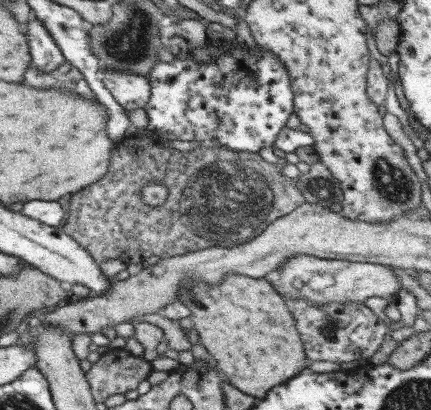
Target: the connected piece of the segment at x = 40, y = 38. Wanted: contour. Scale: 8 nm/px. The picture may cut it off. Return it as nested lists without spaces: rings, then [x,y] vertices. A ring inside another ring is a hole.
[[[34,18],[30,26],[30,40],[34,44],[34,62],[42,72],[54,72],[67,63],[62,48],[58,47],[58,42],[40,18]]]

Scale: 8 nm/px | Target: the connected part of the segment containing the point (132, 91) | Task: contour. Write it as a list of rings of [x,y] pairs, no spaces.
[[[102,68],[100,74],[103,83],[127,112],[147,108],[152,98],[152,82],[146,75],[124,73],[113,68]]]

